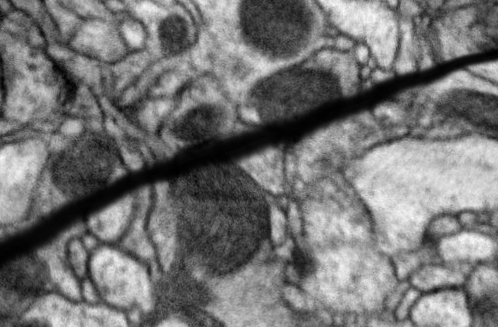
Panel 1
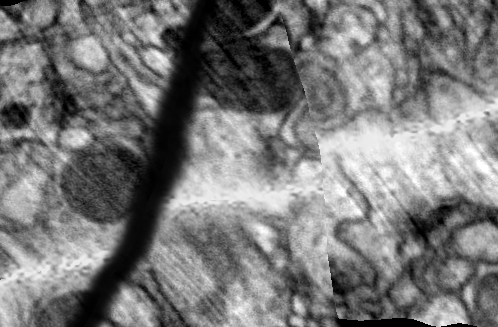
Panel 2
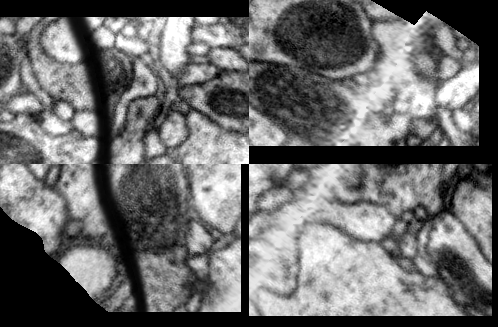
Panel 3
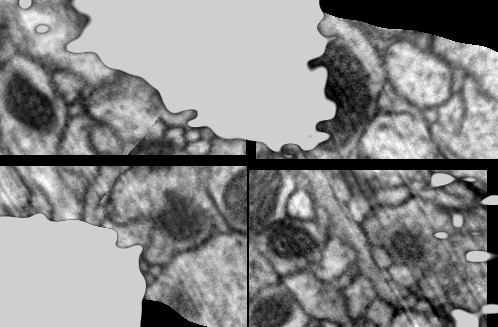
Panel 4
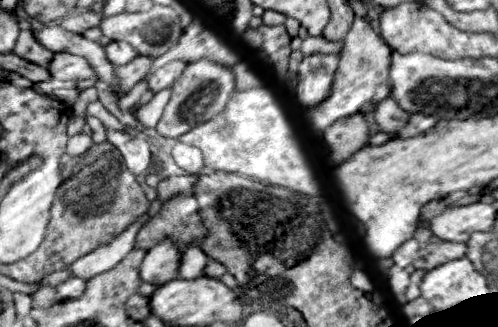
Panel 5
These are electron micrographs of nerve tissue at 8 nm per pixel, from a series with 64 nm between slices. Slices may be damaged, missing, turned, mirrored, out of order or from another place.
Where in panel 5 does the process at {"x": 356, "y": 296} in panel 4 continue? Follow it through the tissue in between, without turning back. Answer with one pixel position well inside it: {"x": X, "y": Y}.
{"x": 130, "y": 75}

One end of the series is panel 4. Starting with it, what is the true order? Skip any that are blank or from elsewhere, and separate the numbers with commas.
4, 1, 5, 3, 2

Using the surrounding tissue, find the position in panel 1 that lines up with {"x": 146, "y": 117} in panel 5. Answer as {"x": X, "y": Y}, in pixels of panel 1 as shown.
{"x": 151, "y": 117}

